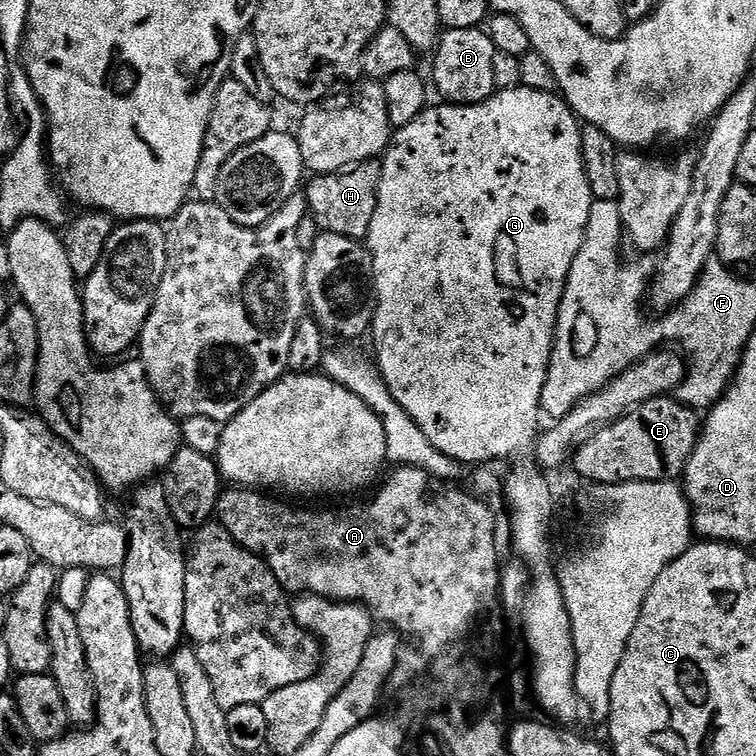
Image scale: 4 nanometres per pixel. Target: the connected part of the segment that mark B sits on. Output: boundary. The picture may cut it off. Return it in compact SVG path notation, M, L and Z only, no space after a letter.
M483 27L450 28L441 35L432 60L432 80L438 91L444 95L443 99L449 104L480 104L496 95L498 89L494 82L494 54L497 52L495 42L491 40Z

